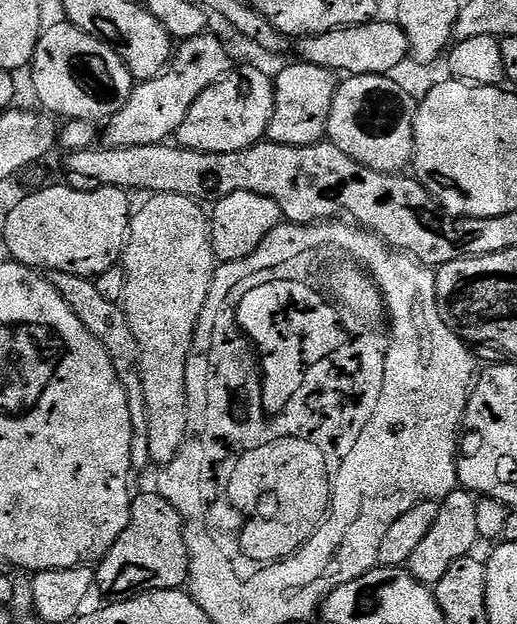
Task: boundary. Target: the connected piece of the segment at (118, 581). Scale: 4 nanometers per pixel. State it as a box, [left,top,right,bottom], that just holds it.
[96,492,190,600]

